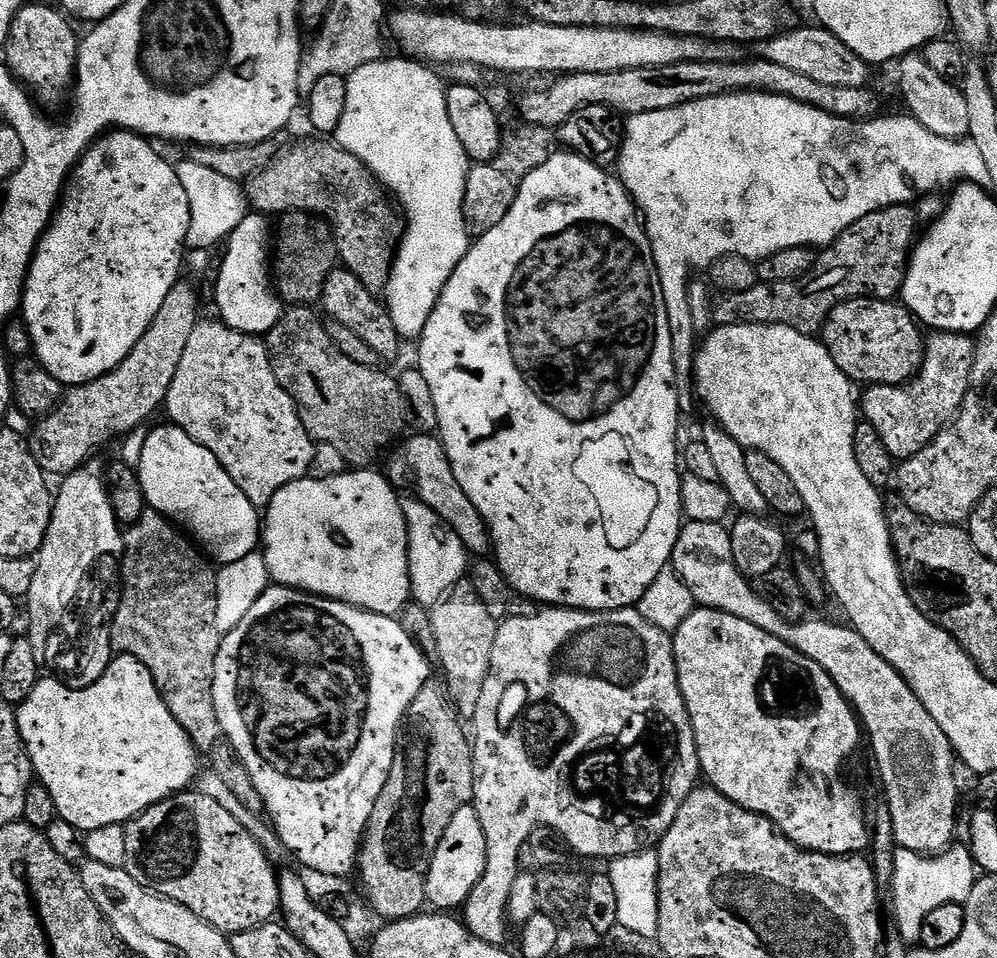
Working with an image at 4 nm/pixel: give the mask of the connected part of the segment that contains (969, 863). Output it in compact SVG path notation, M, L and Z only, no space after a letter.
M953 846L946 852L923 856L905 848L897 847L894 858L892 887L892 916L896 919L899 939L905 942L919 941L922 922L938 906L947 904L967 904L970 890L974 890L978 879L978 869L972 853L967 847Z

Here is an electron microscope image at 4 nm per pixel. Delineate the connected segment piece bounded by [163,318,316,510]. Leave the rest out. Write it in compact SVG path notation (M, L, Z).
M201 319L194 326L194 334L186 342L182 362L174 373L174 382L166 394L163 407L168 408L168 416L173 425L181 428L194 442L206 446L226 474L234 478L234 486L250 498L257 510L267 509L269 502L282 490L282 486L295 480L303 480L309 475L311 463L316 457L316 444L312 435L304 429L300 413L290 394L274 376L272 363L268 357L268 345L259 336L248 336L244 332L226 326L219 319Z

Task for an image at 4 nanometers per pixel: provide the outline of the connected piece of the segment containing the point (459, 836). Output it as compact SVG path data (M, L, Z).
M472 804L462 806L454 818L450 818L450 826L446 826L446 834L442 834L442 842L438 842L438 850L434 850L428 881L426 882L426 901L436 910L460 910L470 898L474 886L484 876L486 870L486 833L482 830L482 822L478 822L478 814Z

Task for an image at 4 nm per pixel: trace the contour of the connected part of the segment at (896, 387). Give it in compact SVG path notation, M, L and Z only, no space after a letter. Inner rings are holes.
M933 331L931 335L927 337L924 346L924 361L920 372L913 380L909 380L907 384L874 384L863 389L863 419L870 426L874 426L874 430L878 430L878 438L882 438L886 450L890 450L890 454L897 461L918 454L943 428L948 427L956 413L960 411L968 393L974 355L973 337L962 332Z

